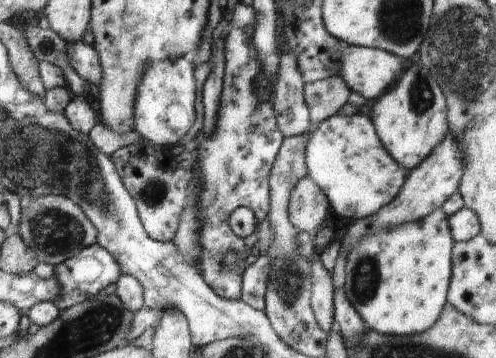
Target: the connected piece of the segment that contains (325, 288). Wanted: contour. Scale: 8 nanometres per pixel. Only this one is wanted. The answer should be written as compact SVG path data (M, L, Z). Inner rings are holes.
M318 256L316 261L312 262L311 280L313 290L311 292L311 308L314 310L316 321L324 330L332 330L335 327L335 291L333 287L333 278Z

